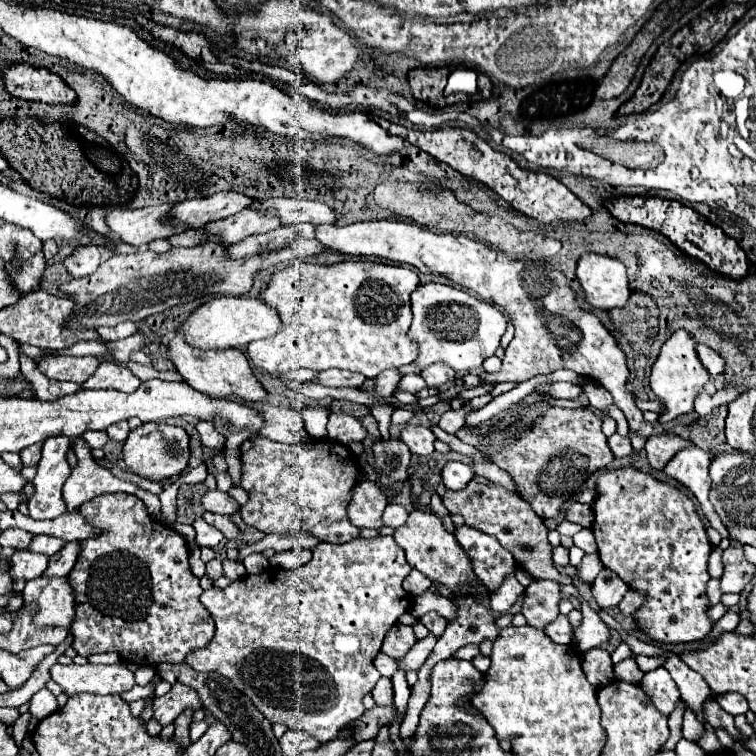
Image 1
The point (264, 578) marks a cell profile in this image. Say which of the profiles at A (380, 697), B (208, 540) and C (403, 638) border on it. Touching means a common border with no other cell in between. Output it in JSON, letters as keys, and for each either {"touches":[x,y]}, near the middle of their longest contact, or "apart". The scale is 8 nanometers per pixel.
{"A":{"touches":[375,684]},"B":"apart","C":{"touches":[386,635]}}

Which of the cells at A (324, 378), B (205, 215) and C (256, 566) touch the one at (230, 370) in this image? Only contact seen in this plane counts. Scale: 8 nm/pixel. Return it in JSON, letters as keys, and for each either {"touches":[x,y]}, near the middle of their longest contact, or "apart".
{"A":"apart","B":"apart","C":"apart"}

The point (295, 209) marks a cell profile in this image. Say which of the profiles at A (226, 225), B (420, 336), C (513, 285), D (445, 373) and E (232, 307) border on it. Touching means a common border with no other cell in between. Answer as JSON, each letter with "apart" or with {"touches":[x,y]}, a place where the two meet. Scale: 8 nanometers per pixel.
{"A":{"touches":[260,209]},"B":"apart","C":{"touches":[326,224]},"D":"apart","E":"apart"}

